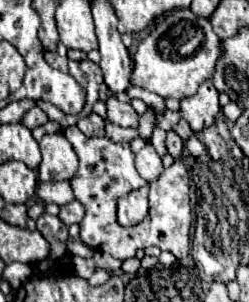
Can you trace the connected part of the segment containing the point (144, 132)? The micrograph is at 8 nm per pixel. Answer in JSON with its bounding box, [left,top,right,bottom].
[139,109,155,137]

